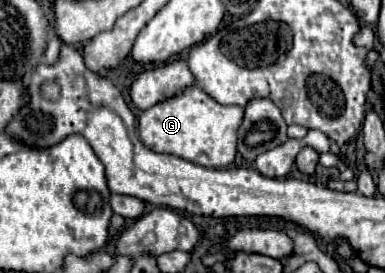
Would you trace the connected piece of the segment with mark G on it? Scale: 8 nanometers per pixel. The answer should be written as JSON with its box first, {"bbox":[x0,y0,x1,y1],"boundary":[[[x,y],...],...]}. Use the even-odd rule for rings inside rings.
{"bbox":[139,87,243,167],"boundary":[[[199,87],[185,89],[179,97],[139,115],[139,137],[143,145],[157,153],[171,153],[203,167],[227,167],[237,155],[237,129],[243,121],[243,107],[221,105]]]}

